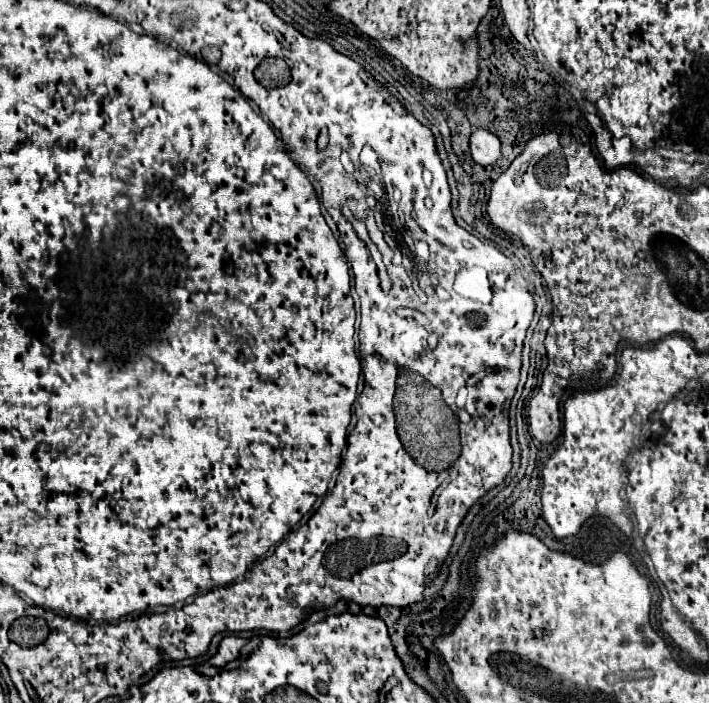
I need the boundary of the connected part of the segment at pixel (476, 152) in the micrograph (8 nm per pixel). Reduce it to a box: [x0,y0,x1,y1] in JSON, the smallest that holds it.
[471,129,501,165]

